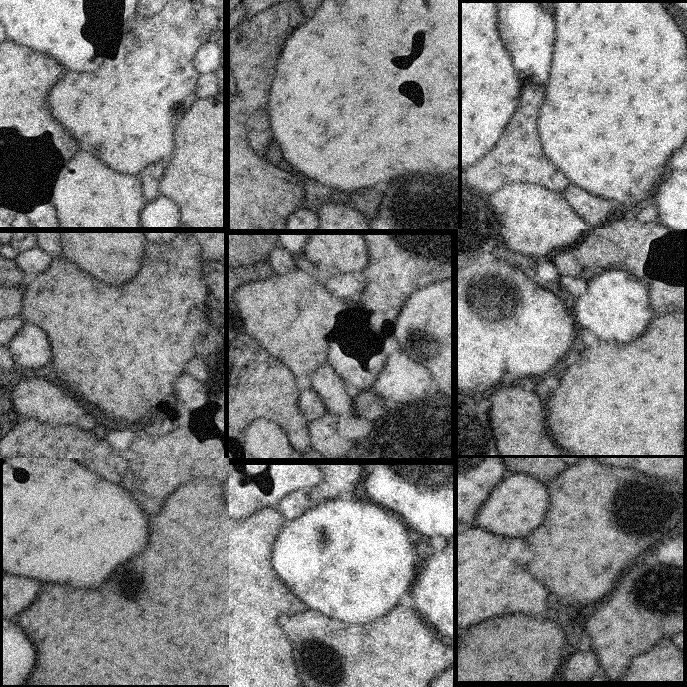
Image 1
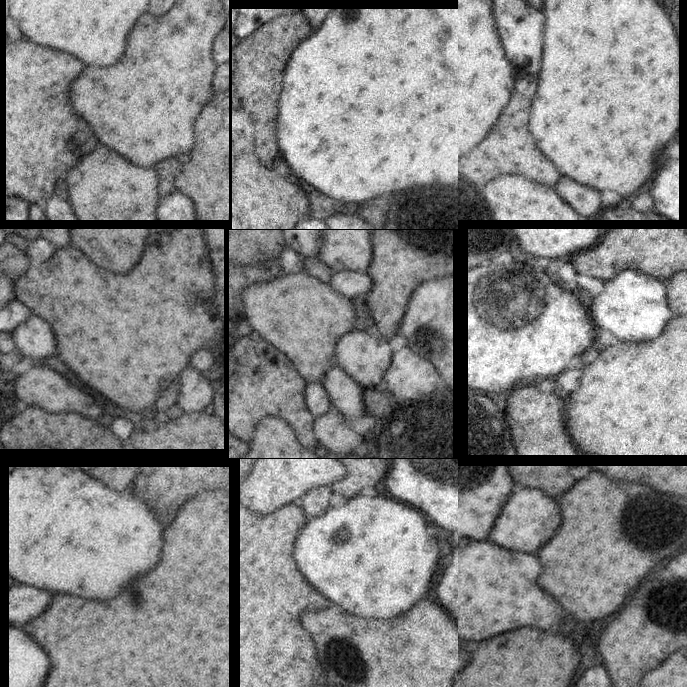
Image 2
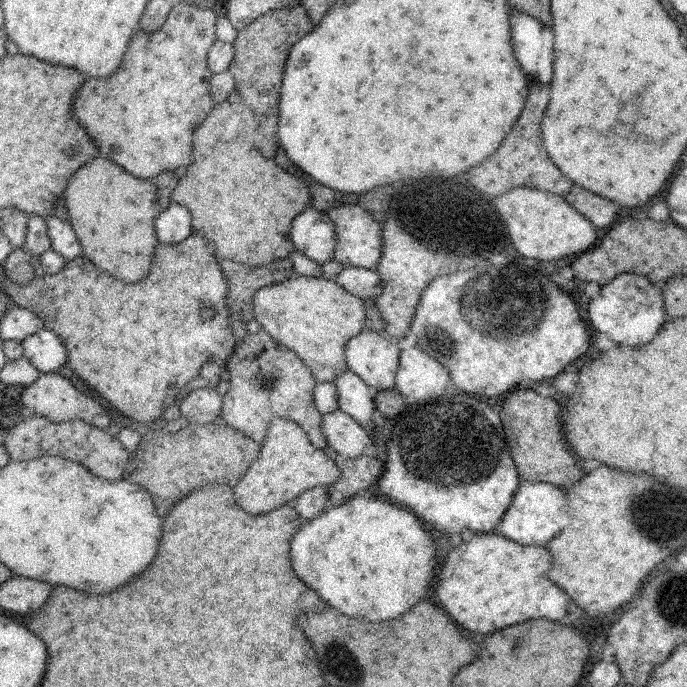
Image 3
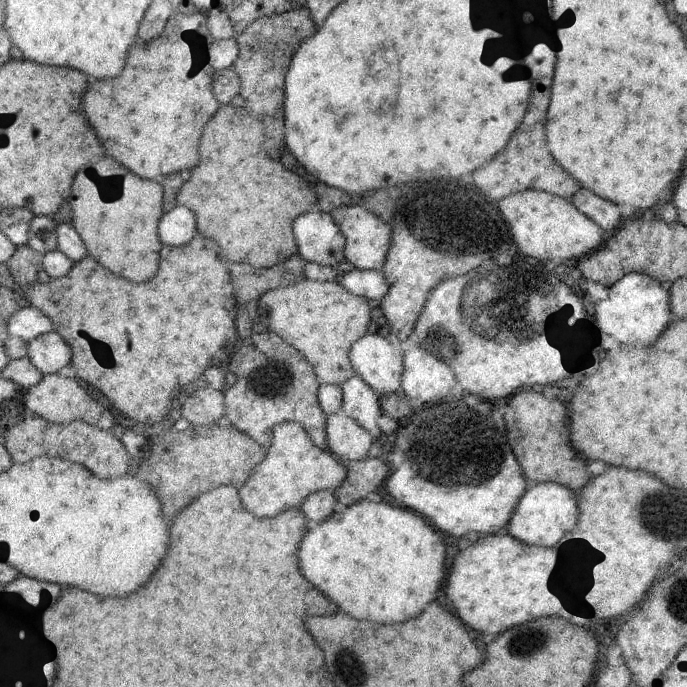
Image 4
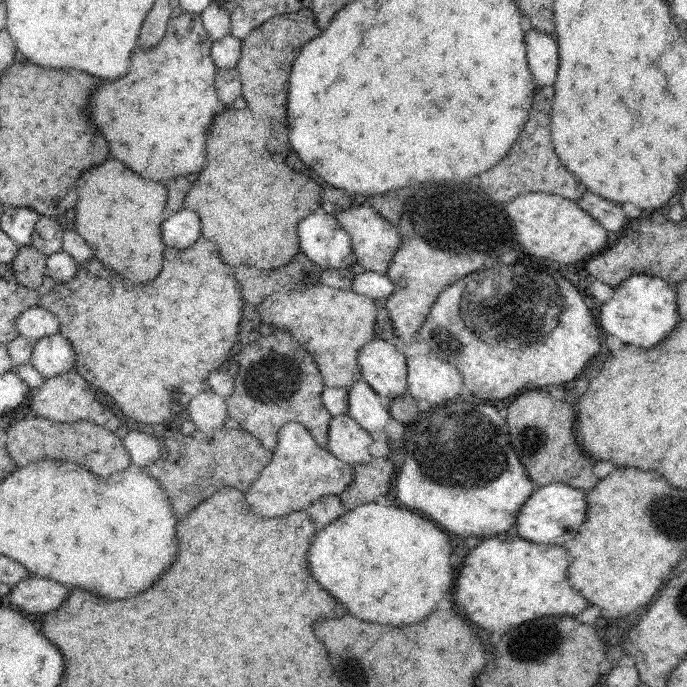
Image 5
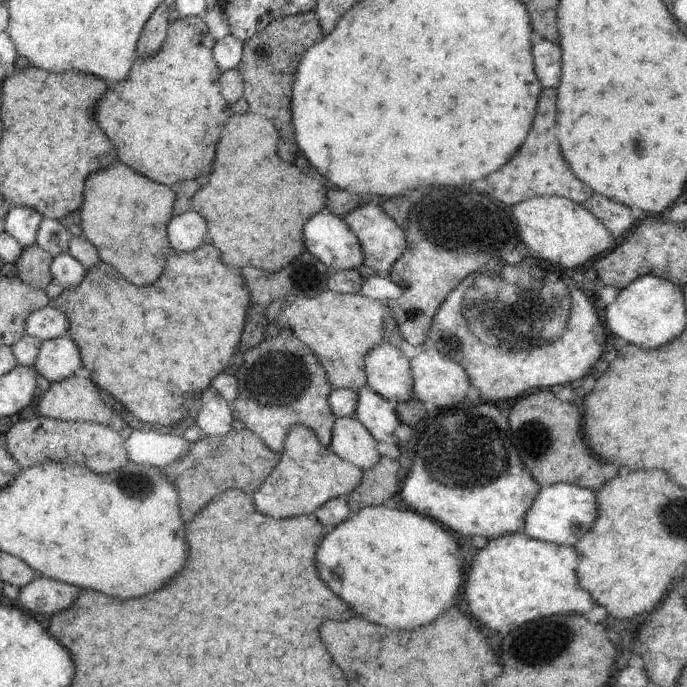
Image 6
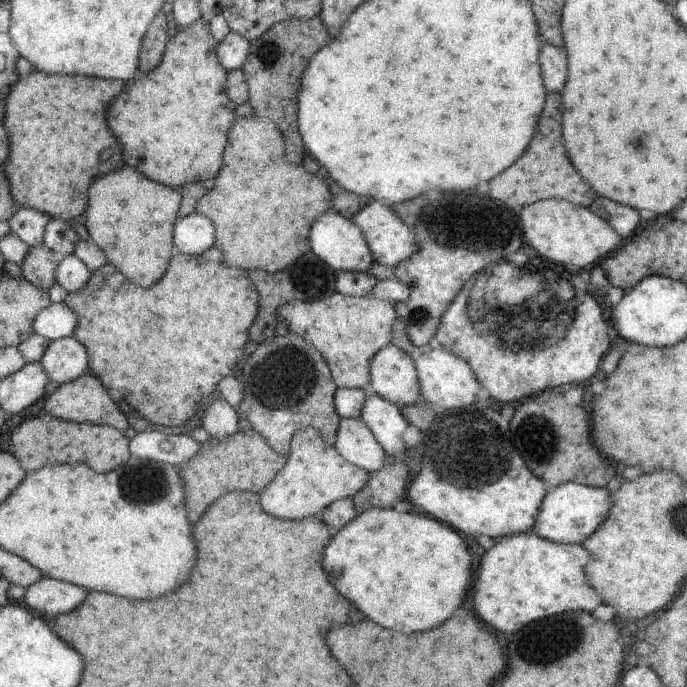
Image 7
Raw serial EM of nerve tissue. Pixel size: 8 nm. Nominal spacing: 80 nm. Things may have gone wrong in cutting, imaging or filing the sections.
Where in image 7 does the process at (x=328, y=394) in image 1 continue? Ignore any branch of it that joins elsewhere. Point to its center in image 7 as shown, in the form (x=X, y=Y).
(x=386, y=420)

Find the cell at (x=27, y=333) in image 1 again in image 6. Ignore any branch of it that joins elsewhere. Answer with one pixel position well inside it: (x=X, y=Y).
(x=60, y=359)

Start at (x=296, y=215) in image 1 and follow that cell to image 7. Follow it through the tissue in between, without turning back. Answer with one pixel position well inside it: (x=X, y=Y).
(x=337, y=239)

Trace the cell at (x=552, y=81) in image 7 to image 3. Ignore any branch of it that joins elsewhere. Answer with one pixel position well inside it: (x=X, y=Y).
(x=532, y=42)

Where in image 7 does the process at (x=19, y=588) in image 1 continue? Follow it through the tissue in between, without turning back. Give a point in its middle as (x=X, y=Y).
(x=55, y=598)

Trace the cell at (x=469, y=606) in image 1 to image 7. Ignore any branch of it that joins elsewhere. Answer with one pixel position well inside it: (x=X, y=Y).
(x=524, y=578)

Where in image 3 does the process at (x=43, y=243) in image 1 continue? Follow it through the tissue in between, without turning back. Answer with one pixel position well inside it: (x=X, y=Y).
(x=65, y=241)

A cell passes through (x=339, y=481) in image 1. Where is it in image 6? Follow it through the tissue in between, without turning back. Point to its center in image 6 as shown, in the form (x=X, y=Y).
(x=380, y=483)

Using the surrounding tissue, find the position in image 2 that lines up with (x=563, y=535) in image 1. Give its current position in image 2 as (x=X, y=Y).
(x=566, y=550)

